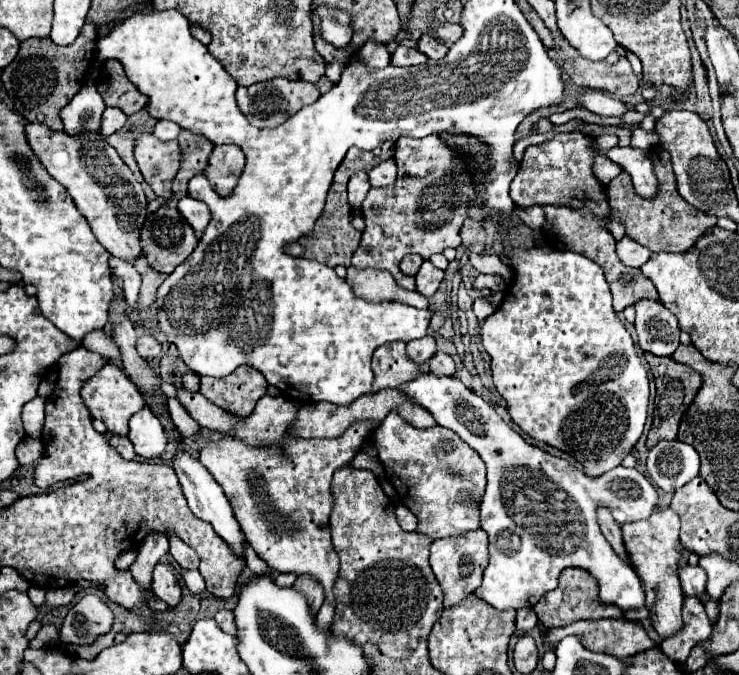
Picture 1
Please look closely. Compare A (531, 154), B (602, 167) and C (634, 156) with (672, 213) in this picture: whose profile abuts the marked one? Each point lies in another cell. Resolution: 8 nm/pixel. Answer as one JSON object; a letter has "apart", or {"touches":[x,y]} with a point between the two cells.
{"A":{"touches":[614,212]},"B":{"touches":[614,177]},"C":{"touches":[640,195]}}

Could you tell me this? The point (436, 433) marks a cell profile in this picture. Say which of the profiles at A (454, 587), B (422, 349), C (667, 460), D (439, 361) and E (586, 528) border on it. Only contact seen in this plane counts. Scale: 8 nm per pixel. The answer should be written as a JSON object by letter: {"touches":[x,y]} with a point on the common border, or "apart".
{"A":{"touches":[457,534]},"B":"apart","C":"apart","D":"apart","E":{"touches":[479,457]}}

